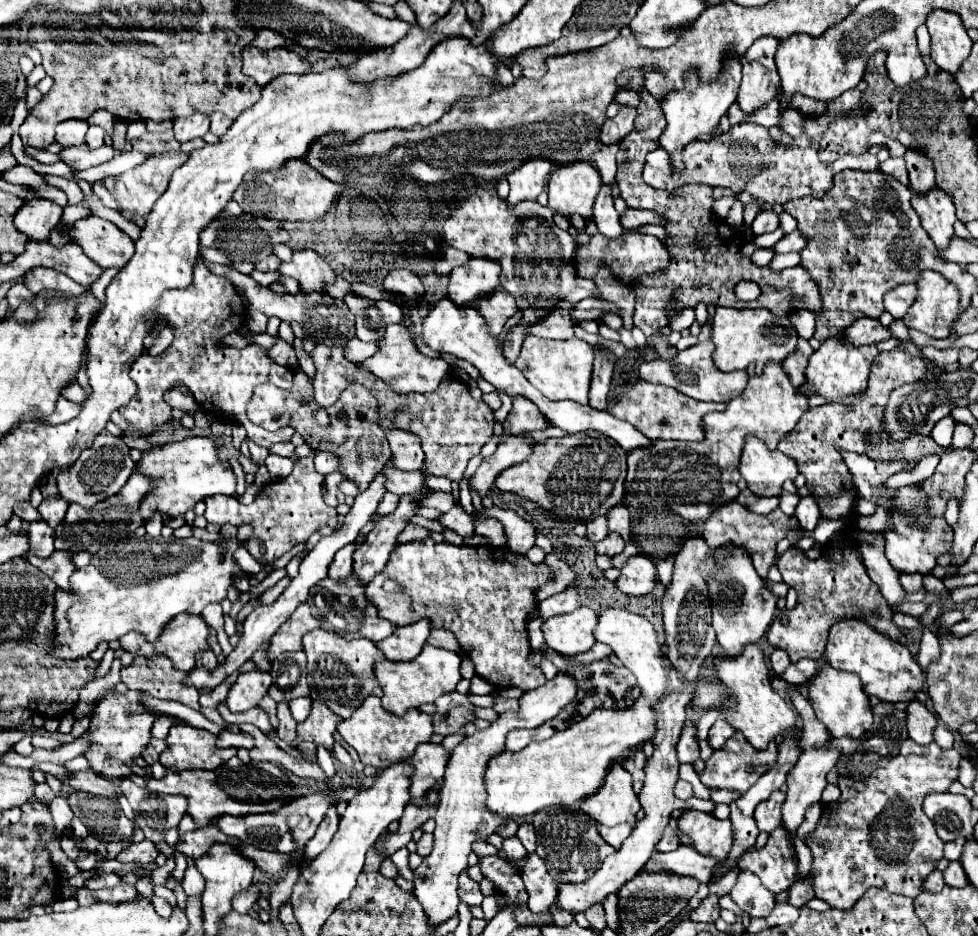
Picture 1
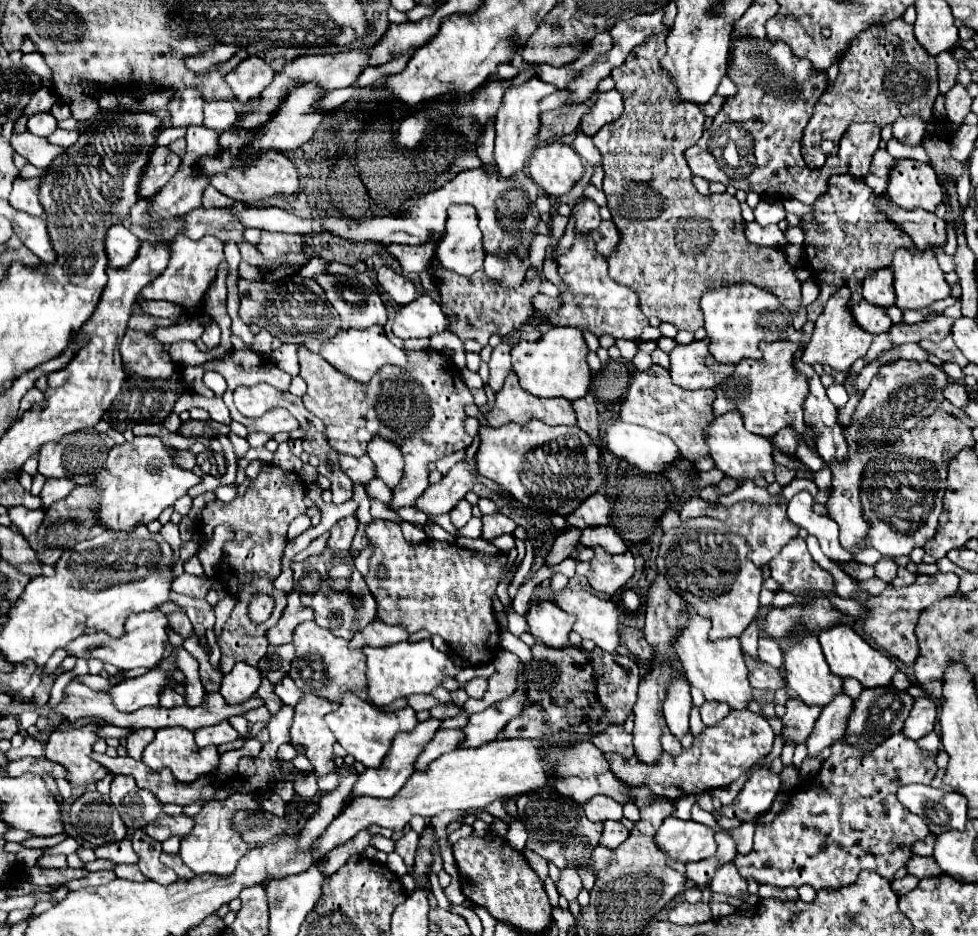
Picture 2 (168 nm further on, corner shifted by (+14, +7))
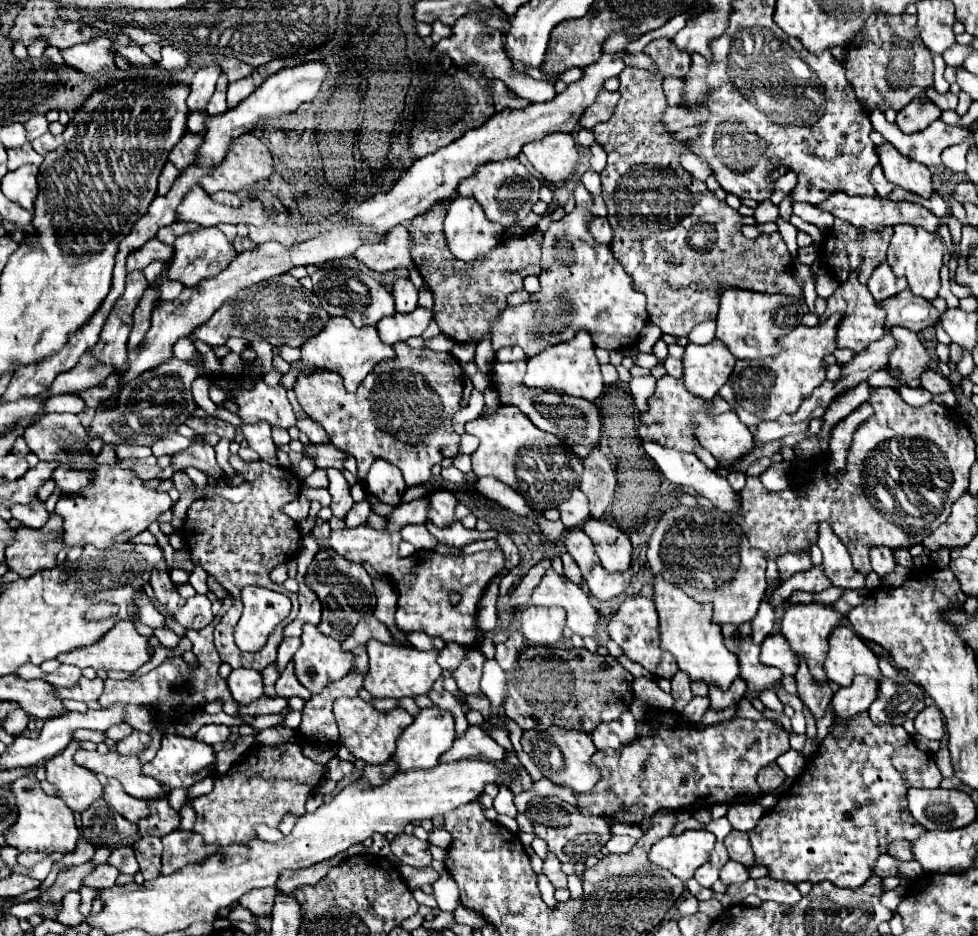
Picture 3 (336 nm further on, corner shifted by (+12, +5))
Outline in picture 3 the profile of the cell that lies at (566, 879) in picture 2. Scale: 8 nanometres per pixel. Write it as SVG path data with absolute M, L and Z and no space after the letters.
M548 853L544 859L544 873L546 877L552 881L552 885L556 889L566 889L566 873L560 869L560 861L554 853Z

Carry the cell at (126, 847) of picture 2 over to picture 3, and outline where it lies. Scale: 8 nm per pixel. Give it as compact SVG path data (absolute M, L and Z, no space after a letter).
M132 847L114 849L112 855L108 857L108 863L114 865L120 873L128 873L128 875L136 875L138 873L138 863L136 863L136 857L132 853Z

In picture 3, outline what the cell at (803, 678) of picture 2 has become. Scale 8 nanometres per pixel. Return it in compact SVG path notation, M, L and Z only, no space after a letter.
M812 601L812 603L792 603L782 619L782 635L786 637L786 641L790 643L792 651L796 651L796 655L808 659L808 667L812 671L812 675L816 679L826 679L824 675L824 653L828 651L828 635L832 633L834 627L840 625L842 621L842 613L838 613L832 605L828 603L820 603L820 601Z

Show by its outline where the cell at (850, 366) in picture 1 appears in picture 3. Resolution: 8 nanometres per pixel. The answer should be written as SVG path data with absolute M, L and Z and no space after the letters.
M850 271L848 279L838 285L838 289L832 293L832 297L828 297L826 315L828 313L834 313L834 311L842 311L846 315L846 319L842 319L842 323L838 327L838 347L840 349L852 349L852 351L860 353L872 341L882 339L882 335L886 333L886 329L884 329L886 311L874 301L874 297L870 295L868 287L858 281L858 275L854 271Z

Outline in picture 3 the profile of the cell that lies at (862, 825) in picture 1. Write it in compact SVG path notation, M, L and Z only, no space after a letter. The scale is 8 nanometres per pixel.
M868 711L860 713L860 715L854 715L852 719L848 719L846 723L840 723L840 725L846 725L844 733L840 737L836 735L828 735L816 755L808 761L804 773L800 777L794 779L792 783L792 791L786 793L786 795L780 795L778 803L760 819L760 823L748 831L750 835L750 843L752 843L752 849L754 849L754 855L756 855L756 865L766 865L770 869L770 877L772 879L778 879L778 881L788 881L788 883L800 883L800 881L810 881L810 883L820 883L820 881L830 881L838 887L850 887L850 889L856 889L860 887L868 877L870 877L870 871L872 871L872 863L876 863L876 859L886 853L886 847L888 843L896 841L896 839L916 839L916 835L920 835L920 831L924 831L920 827L920 823L916 823L916 819L912 817L912 813L908 811L908 801L906 801L906 793L912 787L928 787L928 789L936 789L940 787L940 781L942 781L942 773L934 761L934 757L930 757L928 753L920 751L914 743L914 739L904 731L904 727L900 725L876 725L870 721L868 717Z

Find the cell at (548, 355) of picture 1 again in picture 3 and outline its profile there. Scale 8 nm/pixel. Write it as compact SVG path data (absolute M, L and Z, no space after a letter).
M578 331L574 339L560 343L560 345L552 345L540 355L528 359L528 371L524 375L524 385L548 389L548 391L560 391L564 395L584 397L588 401L596 401L600 395L604 395L606 387L602 383L600 363L594 355L594 343L588 331Z

